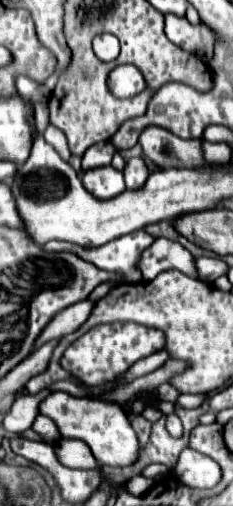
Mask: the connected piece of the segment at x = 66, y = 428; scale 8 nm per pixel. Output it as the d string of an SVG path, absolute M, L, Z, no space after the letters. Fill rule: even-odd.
M50 392L40 402L40 412L54 420L62 438L82 440L92 450L100 466L130 466L138 458L138 438L132 430L128 416L116 404L106 404L92 398L74 398L68 392Z

